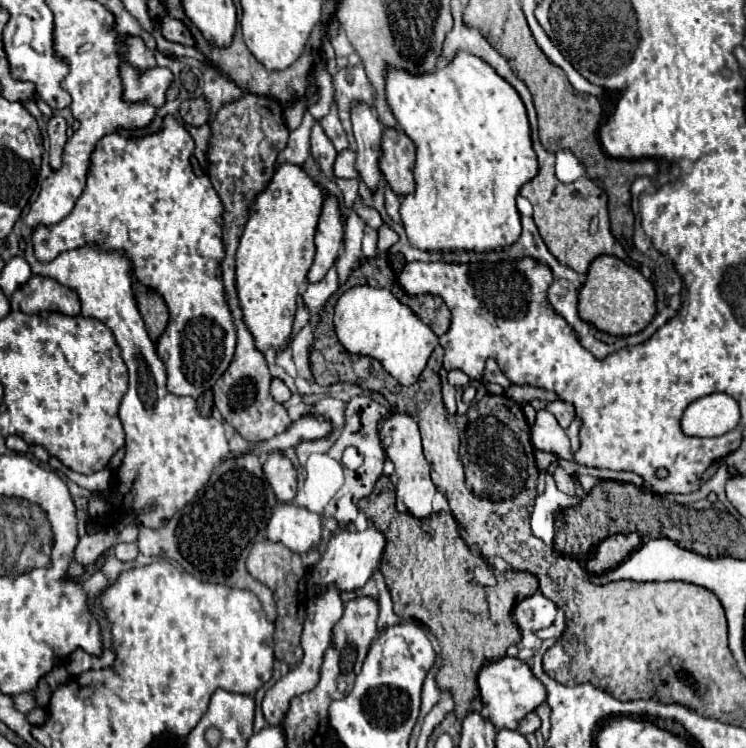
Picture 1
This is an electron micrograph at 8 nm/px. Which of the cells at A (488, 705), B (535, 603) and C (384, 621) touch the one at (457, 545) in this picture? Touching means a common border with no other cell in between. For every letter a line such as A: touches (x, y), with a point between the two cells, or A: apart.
A: touches (489, 661)
B: touches (514, 609)
C: touches (392, 605)

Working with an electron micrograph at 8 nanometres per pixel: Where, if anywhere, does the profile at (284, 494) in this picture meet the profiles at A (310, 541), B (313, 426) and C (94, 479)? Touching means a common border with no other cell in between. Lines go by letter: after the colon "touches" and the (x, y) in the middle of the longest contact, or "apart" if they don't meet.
A: touches (285, 501)
B: touches (274, 449)
C: apart

